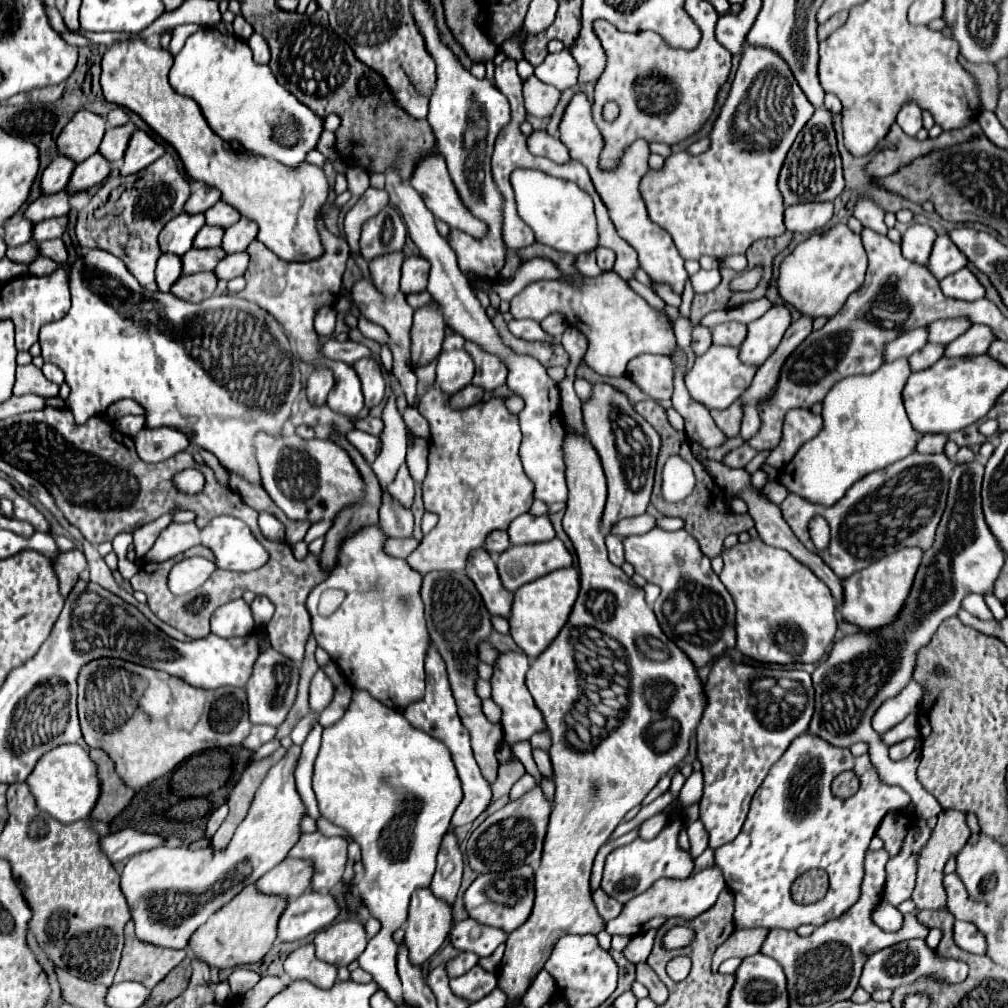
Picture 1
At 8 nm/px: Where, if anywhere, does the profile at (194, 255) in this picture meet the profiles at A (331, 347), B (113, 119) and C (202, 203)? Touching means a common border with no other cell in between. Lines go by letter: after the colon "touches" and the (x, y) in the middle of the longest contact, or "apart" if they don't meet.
A: apart
B: apart
C: apart

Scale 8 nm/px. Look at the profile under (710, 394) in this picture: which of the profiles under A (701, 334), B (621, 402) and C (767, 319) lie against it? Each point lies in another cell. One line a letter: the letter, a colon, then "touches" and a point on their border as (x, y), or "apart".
A: touches (704, 352)
B: apart
C: touches (743, 361)

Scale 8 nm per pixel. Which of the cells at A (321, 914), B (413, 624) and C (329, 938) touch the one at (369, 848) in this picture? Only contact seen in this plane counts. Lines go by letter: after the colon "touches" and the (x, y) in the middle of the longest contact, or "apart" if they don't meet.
A: apart
B: touches (376, 698)
C: touches (363, 951)

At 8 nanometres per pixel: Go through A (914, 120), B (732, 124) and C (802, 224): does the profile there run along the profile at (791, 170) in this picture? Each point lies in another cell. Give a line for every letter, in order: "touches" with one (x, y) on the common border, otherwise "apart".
A: apart
B: touches (786, 156)
C: touches (804, 202)

